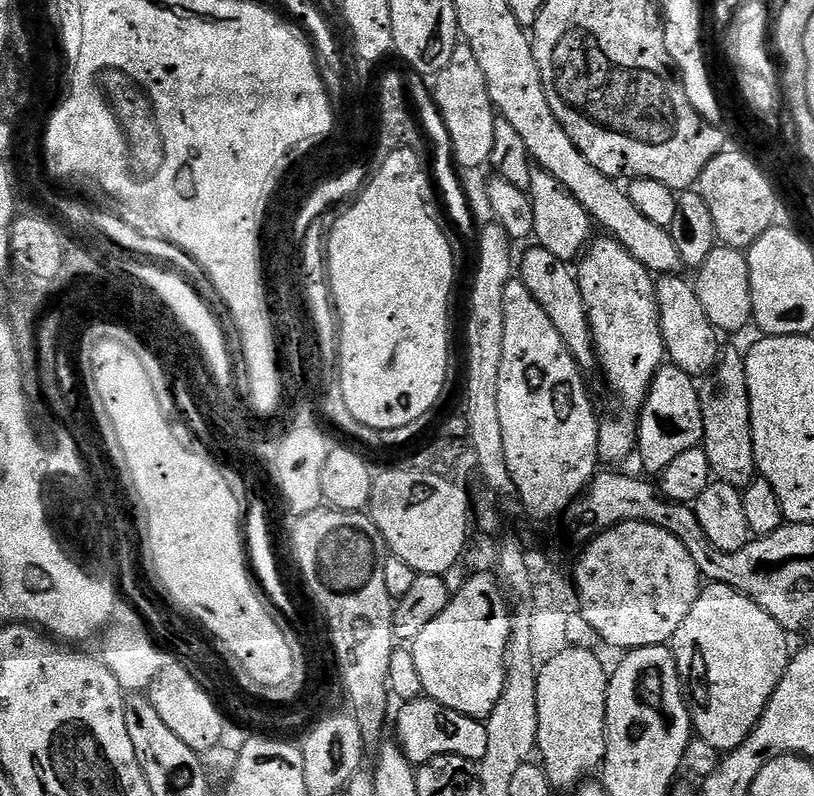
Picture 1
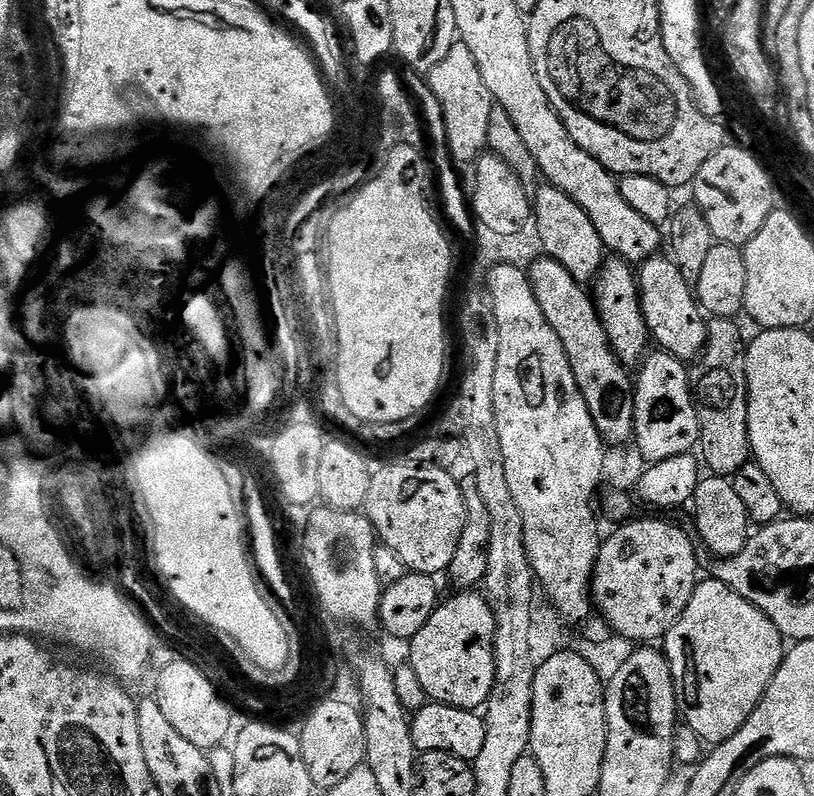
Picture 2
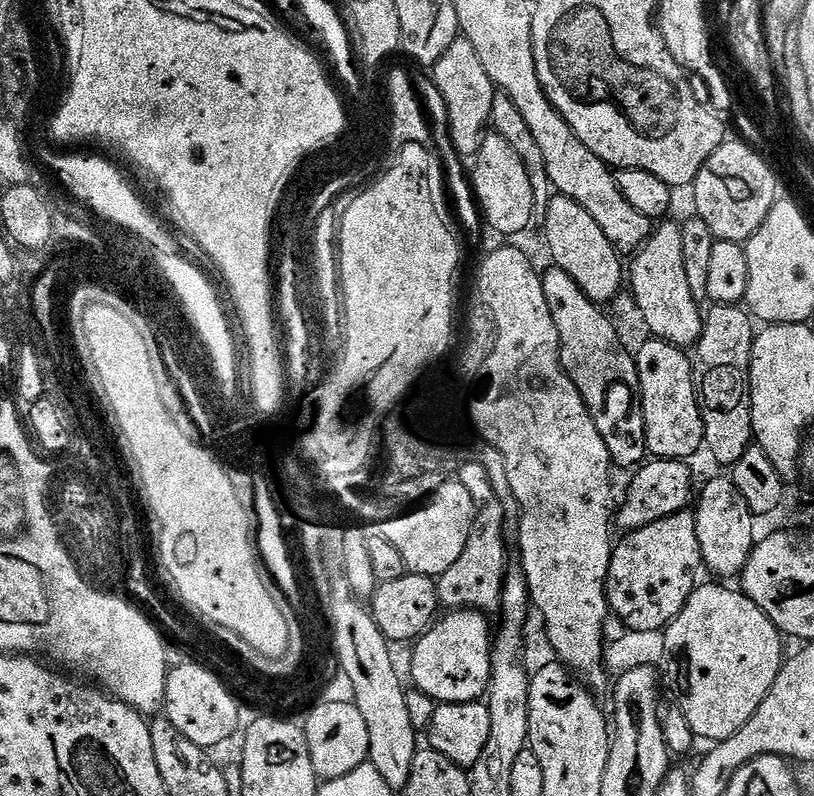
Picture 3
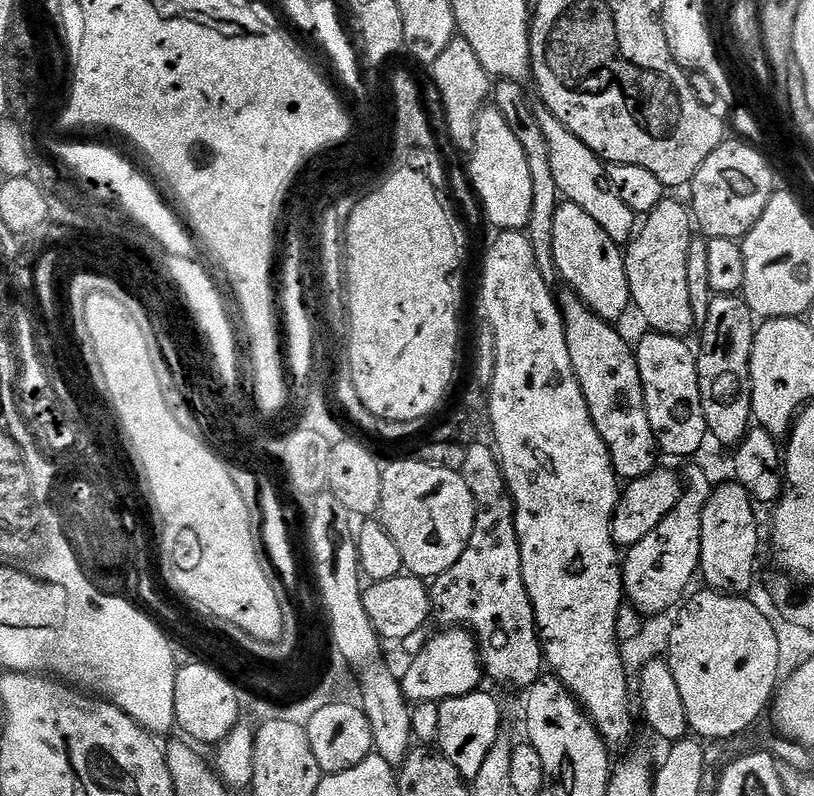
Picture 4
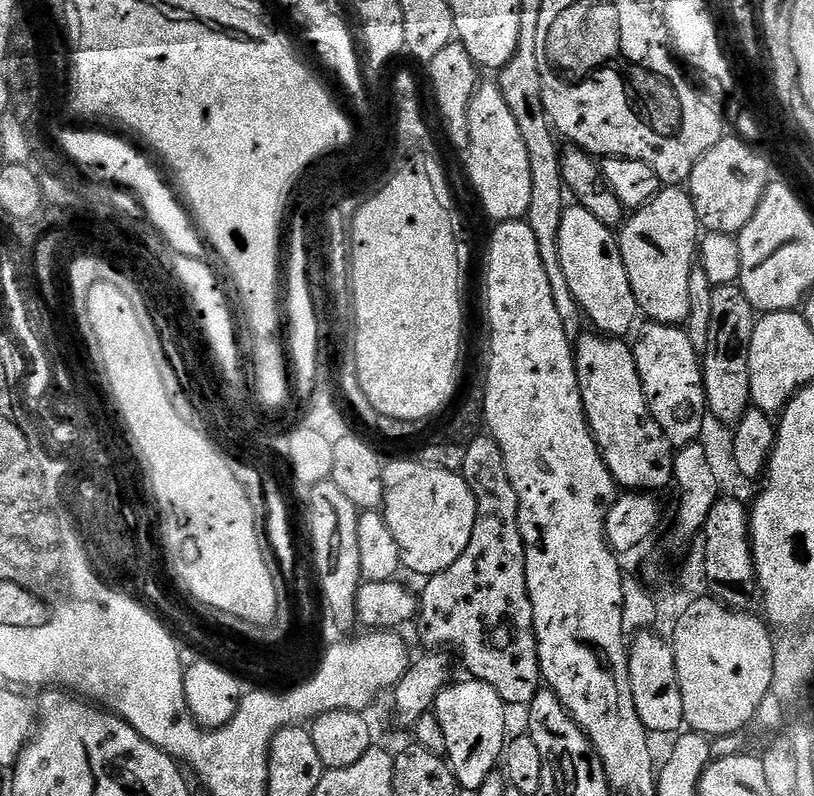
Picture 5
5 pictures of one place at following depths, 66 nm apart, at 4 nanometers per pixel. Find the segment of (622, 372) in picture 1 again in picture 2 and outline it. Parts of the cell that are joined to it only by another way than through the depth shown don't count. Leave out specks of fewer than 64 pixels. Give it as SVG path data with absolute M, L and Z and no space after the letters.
M619 258L609 259L594 281L594 299L612 343L612 351L628 366L632 366L635 360L643 361L650 348L650 335L648 322L640 305L640 286L633 265Z

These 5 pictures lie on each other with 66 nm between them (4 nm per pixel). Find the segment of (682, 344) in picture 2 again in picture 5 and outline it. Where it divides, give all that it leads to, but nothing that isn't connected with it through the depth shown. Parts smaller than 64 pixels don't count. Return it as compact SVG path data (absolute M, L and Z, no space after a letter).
M664 186L661 187L658 195L648 204L644 204L638 209L635 209L623 221L622 227L618 232L618 239L620 242L620 253L622 254L622 262L626 262L626 274L630 278L630 290L634 290L634 298L636 299L637 309L641 313L648 315L647 319L654 324L674 324L677 326L683 325L684 319L692 312L692 268L694 272L694 265L698 260L698 245L702 235L702 229L698 222L698 214L694 210L694 202L691 195L683 187L680 186Z

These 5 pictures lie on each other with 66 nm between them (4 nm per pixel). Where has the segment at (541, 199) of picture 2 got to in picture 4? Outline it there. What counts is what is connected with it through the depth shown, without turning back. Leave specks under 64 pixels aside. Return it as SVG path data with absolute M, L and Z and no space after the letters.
M562 202L554 214L554 262L560 271L560 280L576 293L594 314L609 322L620 322L624 311L632 304L630 282L626 278L624 252L621 245L609 238L606 230L582 210L582 206Z

